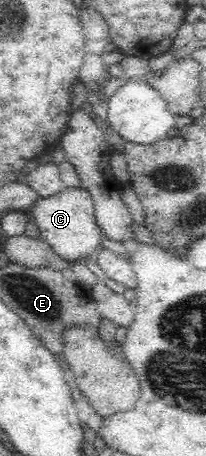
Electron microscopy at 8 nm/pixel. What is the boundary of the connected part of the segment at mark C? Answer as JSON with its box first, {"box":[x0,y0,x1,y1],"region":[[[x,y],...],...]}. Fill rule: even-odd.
{"box":[31,187,104,261],"region":[[[66,187],[56,194],[40,197],[31,207],[34,224],[40,230],[40,238],[48,241],[60,257],[68,261],[78,261],[93,254],[104,238],[96,221],[94,197],[84,187]]]}

